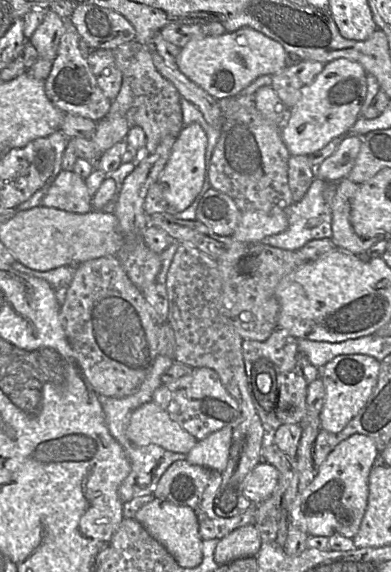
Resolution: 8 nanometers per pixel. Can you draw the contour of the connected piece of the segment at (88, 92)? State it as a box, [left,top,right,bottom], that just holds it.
[44,21,112,121]

